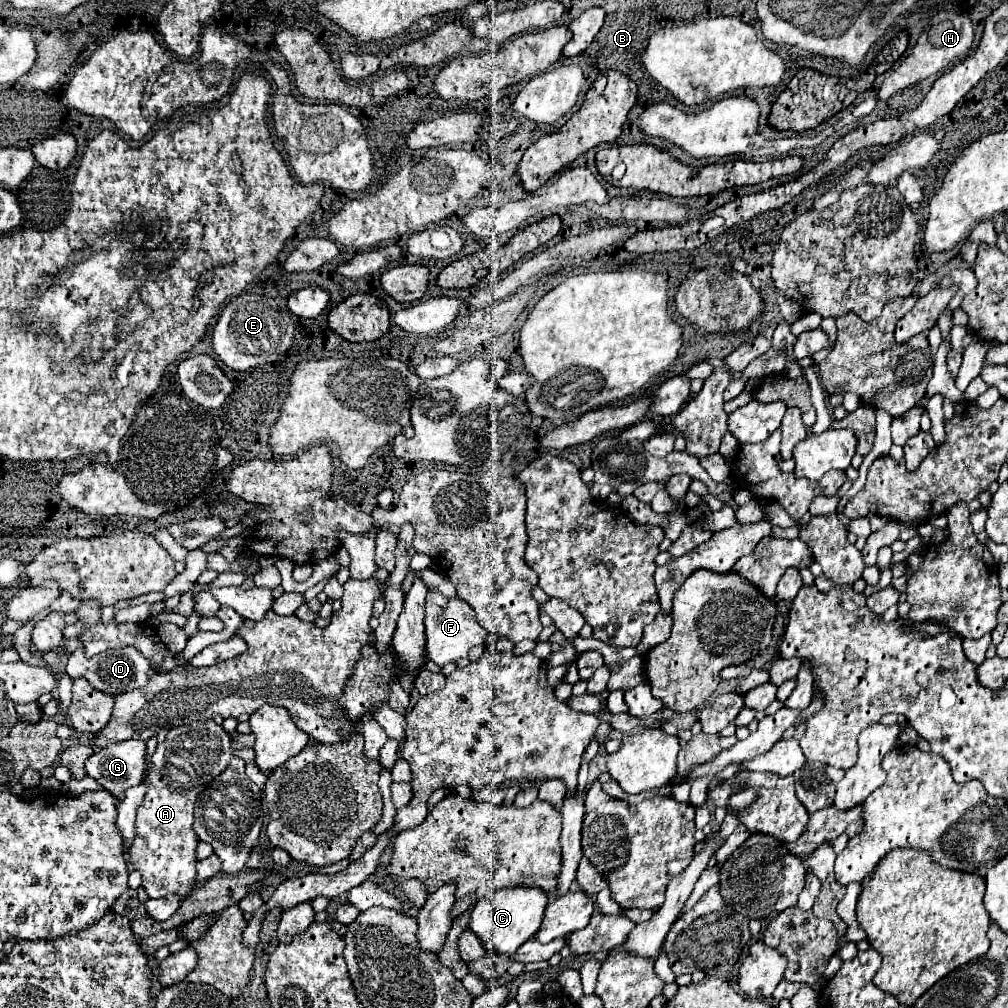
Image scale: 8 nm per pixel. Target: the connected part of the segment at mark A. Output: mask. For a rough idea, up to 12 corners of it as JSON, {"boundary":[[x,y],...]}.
{"boundary":[[215,721],[151,757],[131,863],[149,897],[195,879],[193,807],[231,759]]}

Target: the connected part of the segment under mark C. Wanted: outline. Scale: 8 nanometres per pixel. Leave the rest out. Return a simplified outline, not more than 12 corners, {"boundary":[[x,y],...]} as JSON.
{"boundary":[[537,887],[475,903],[469,929],[487,951],[513,955],[541,927]]}

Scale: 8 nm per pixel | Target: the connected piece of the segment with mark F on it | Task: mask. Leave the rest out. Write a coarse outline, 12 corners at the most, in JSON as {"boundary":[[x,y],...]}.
{"boundary":[[427,593],[427,655],[439,667],[483,645],[461,599]]}

